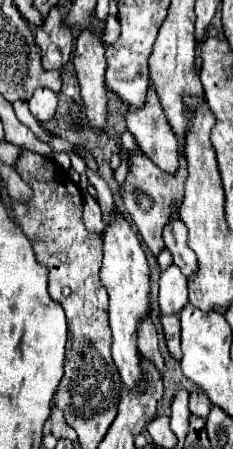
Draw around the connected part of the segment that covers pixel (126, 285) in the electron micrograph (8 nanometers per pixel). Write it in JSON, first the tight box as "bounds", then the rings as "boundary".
{"bounds":[100,207,150,389],"boundary":[[[114,207],[112,221],[104,227],[102,241],[104,241],[104,261],[100,269],[100,281],[106,287],[108,299],[110,299],[108,315],[110,315],[110,329],[112,329],[112,359],[118,367],[122,383],[128,389],[134,389],[138,383],[142,383],[140,353],[136,347],[136,327],[140,323],[140,317],[150,311],[150,299],[148,299],[150,297],[150,271],[148,271],[146,255],[136,237],[136,231],[122,217],[118,207]]]}

